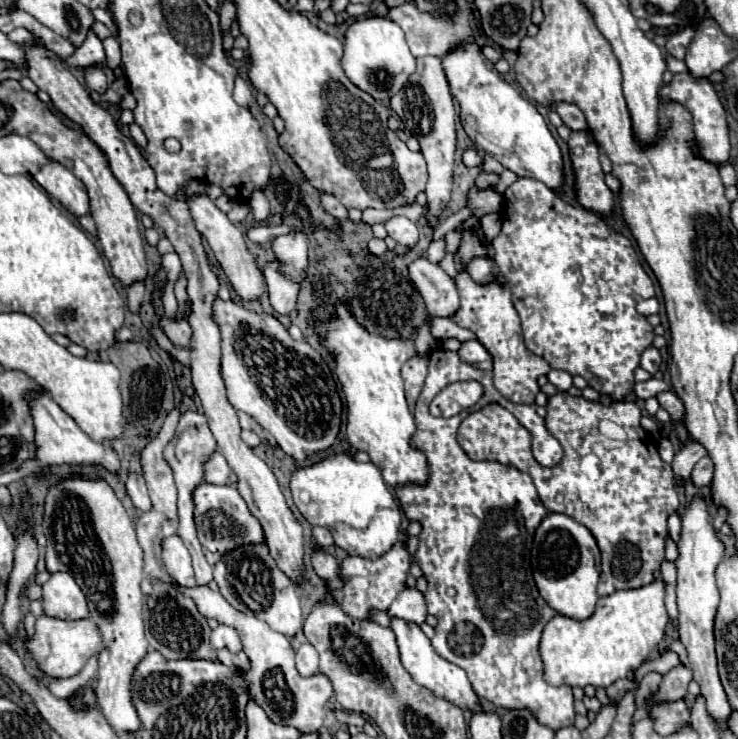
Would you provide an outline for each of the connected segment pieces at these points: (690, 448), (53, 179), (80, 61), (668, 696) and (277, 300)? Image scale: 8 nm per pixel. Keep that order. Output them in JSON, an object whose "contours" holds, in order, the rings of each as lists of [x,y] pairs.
{"contours":[[[[689,437],[689,441],[683,445],[683,449],[675,455],[675,459],[673,459],[673,473],[675,473],[675,483],[677,485],[681,485],[681,479],[689,479],[689,475],[691,475],[691,469],[695,467],[695,463],[701,459],[701,457],[705,457],[707,455],[707,449],[701,445],[701,443],[697,443],[697,441],[693,441],[691,437]]],[[[49,161],[33,177],[71,215],[83,217],[83,215],[91,213],[91,209],[89,209],[89,197],[87,197],[87,189],[85,189],[83,181],[77,179],[65,165],[57,163],[57,161]]],[[[90,29],[81,47],[77,48],[65,61],[71,67],[82,69],[87,65],[102,64],[105,60],[106,55],[102,41]]],[[[679,663],[677,667],[673,667],[669,673],[663,675],[663,681],[659,685],[659,691],[647,701],[647,705],[655,703],[655,701],[677,701],[683,699],[687,695],[687,685],[691,681],[691,671]]],[[[273,259],[263,267],[263,275],[267,279],[267,289],[269,289],[269,301],[271,307],[281,313],[281,315],[289,315],[295,309],[297,303],[297,293],[299,293],[299,285],[285,279],[279,271],[279,263]]]]}

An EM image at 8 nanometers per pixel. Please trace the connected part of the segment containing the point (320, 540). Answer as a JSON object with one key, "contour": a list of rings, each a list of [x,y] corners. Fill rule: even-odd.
{"contour":[[[315,527],[313,529],[313,541],[319,545],[319,547],[329,547],[333,545],[333,535],[329,529],[325,527]]]}

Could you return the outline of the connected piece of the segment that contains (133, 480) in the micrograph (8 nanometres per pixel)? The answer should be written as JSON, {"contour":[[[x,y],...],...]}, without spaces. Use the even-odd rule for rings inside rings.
{"contour":[[[131,473],[127,477],[127,493],[131,497],[131,501],[135,503],[135,507],[139,511],[149,511],[151,509],[151,499],[149,499],[149,493],[147,493],[147,485],[145,485],[145,479],[141,473]]]}

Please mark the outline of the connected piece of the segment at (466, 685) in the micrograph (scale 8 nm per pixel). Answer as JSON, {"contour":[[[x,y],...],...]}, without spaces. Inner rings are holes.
{"contour":[[[391,619],[391,629],[393,629],[395,637],[397,637],[397,645],[399,645],[399,651],[401,651],[401,663],[403,663],[403,667],[411,673],[411,677],[413,677],[419,685],[427,687],[427,689],[433,691],[437,697],[447,699],[447,701],[451,701],[453,705],[461,707],[461,709],[469,709],[469,711],[473,711],[473,713],[483,711],[483,707],[481,707],[481,703],[479,703],[479,697],[477,697],[475,691],[471,689],[471,683],[469,683],[469,679],[467,679],[467,673],[465,673],[461,667],[457,667],[457,665],[445,661],[443,657],[439,657],[439,655],[435,653],[433,645],[431,645],[431,641],[429,641],[429,639],[425,637],[425,633],[419,629],[419,625],[407,623],[407,621],[403,621],[403,619]]]}

